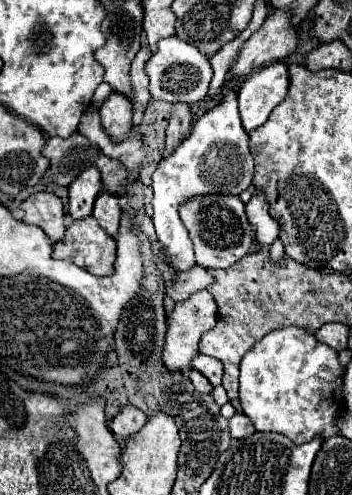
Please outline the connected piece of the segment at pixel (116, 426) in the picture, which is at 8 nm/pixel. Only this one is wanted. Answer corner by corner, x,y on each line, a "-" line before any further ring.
124,406
110,422
110,430
116,436
116,440
120,444
124,444
132,434
140,432
142,426
146,424
146,416
142,410
138,410
136,406

